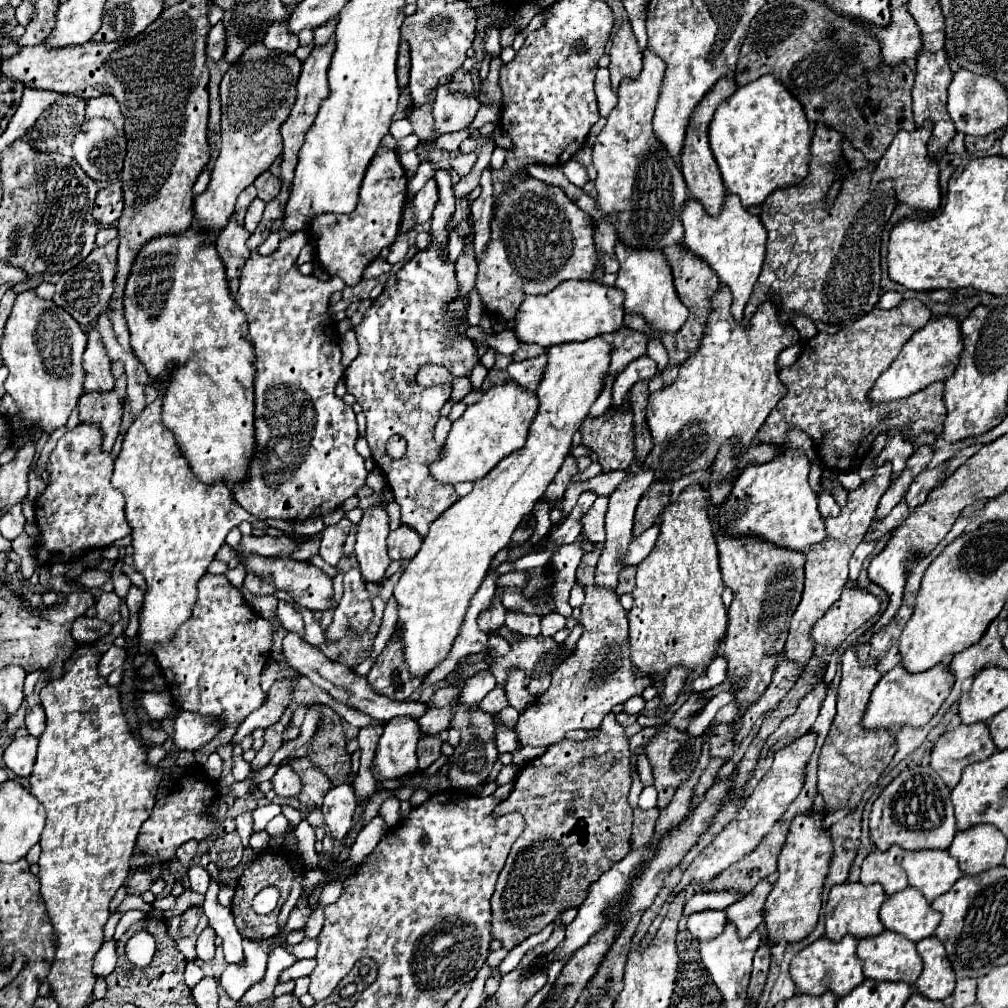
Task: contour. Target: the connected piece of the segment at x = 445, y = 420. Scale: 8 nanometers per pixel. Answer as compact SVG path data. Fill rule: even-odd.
M441 417L434 428L434 439L443 444L443 440L447 439L448 432L451 429L451 421L448 417Z

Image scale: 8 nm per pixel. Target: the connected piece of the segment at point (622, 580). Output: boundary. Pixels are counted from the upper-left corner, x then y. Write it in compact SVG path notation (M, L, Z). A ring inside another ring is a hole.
M625 566L621 570L621 576L619 576L619 586L617 586L617 594L627 594L627 592L633 592L635 588L635 566Z

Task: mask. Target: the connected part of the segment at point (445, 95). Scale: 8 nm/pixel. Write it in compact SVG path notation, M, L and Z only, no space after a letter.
M445 86L437 88L437 96L433 102L433 116L435 116L435 136L445 132L463 130L469 122L473 122L481 102L475 96L451 94Z

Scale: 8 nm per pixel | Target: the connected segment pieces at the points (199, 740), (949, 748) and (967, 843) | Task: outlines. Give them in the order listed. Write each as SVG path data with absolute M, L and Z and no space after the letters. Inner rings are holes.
M177 712L173 718L175 732L171 742L179 750L199 750L219 732L219 724L205 716L195 716L191 712Z
M959 724L947 730L933 746L931 768L949 788L955 788L967 764L985 760L995 750L987 724Z
M991 824L959 830L949 846L949 854L959 860L963 874L979 874L1003 864L1007 838Z

